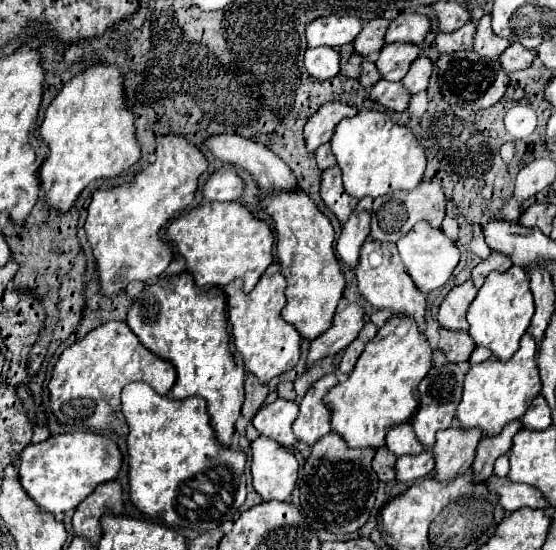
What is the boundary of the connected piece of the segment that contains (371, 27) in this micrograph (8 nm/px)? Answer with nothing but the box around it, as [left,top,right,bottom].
[354,18,390,58]

